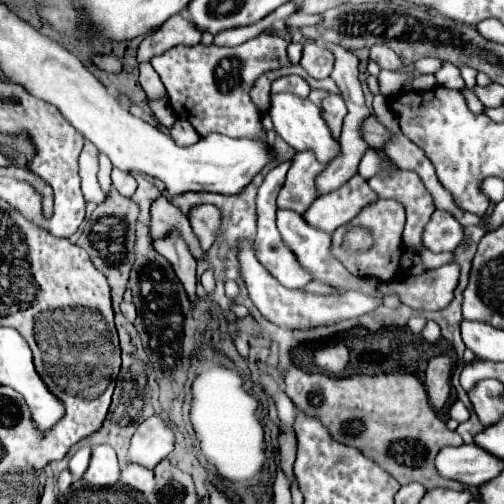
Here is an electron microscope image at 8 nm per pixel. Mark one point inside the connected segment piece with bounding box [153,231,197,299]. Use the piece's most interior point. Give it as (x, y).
(173, 248)

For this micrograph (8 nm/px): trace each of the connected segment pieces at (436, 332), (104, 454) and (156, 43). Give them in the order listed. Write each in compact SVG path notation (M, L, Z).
M427 321L423 333L421 333L429 343L437 343L441 339L441 327L435 321Z
M97 445L93 449L89 469L83 475L85 483L93 487L107 487L107 485L115 485L119 481L119 476L119 463L117 463L115 449L109 445Z
M177 13L171 19L167 19L155 33L143 39L143 43L139 45L137 61L151 61L151 57L161 55L177 45L197 45L199 41L201 31L197 31L197 27L193 27L193 23L185 15Z

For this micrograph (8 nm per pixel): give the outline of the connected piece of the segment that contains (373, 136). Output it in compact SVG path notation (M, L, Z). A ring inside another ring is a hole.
M373 115L365 119L363 131L365 131L365 141L369 143L369 147L383 147L391 139L391 133Z

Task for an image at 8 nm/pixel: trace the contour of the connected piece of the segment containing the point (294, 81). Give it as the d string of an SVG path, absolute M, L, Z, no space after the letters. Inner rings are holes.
M285 75L285 77L279 77L273 81L273 87L271 87L273 93L283 93L283 91L291 91L295 93L297 97L307 97L311 87L307 85L307 81L299 75Z

